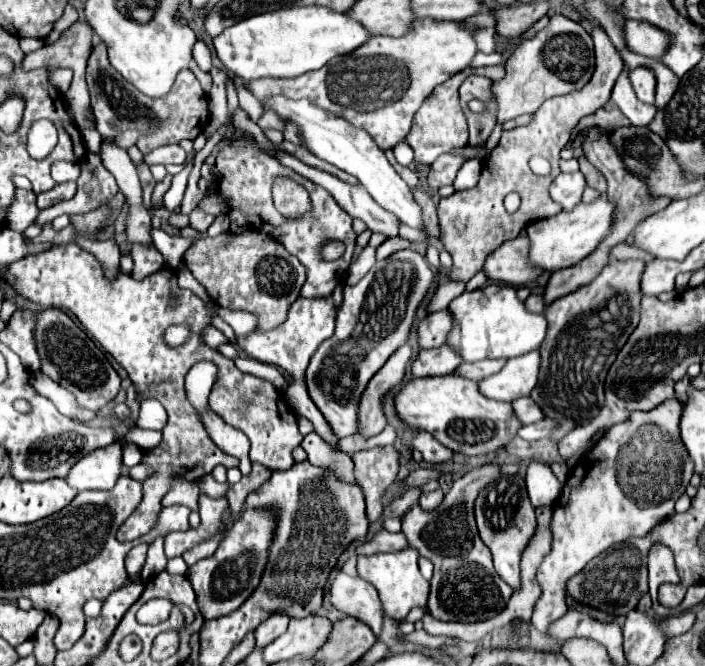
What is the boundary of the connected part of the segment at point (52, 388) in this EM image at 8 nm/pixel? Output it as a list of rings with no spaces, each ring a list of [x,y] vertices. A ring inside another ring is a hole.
[[[31,372],[29,376],[29,384],[41,394],[51,400],[56,405],[57,410],[69,418],[75,420],[93,420],[95,414],[93,412],[83,412],[83,408],[79,408],[75,404],[75,396],[71,396],[71,392],[67,392],[63,386],[55,384],[49,376],[43,376],[43,372]]]

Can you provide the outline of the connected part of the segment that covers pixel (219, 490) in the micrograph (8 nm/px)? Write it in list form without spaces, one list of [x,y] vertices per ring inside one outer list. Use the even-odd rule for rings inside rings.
[[[209,474],[209,476],[205,476],[205,478],[199,480],[199,488],[201,488],[203,494],[207,494],[207,496],[211,496],[211,498],[221,498],[221,496],[225,496],[225,492],[229,490],[229,482],[219,484],[219,482],[215,482],[213,476]]]

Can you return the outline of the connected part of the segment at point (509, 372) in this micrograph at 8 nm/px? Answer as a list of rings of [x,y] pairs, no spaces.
[[[539,350],[509,358],[497,374],[479,382],[479,392],[491,400],[501,402],[513,402],[521,396],[529,396],[531,388],[535,388],[539,360]]]

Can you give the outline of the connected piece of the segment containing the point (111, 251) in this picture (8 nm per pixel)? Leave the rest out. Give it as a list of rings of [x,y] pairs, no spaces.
[[[75,238],[75,242],[89,250],[91,254],[97,256],[97,260],[101,260],[101,266],[103,266],[103,276],[107,280],[115,280],[117,274],[119,274],[119,258],[121,258],[121,252],[119,252],[119,246],[117,246],[117,240],[115,238],[107,238],[107,240],[87,240],[87,238]]]

